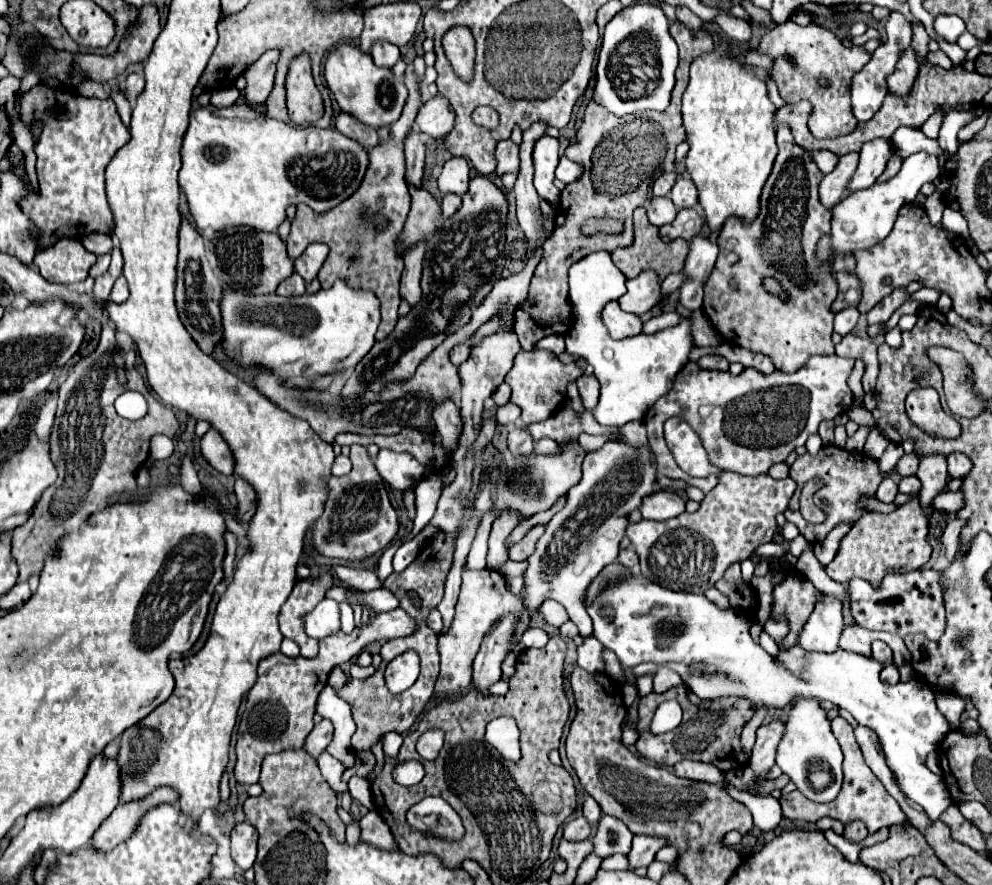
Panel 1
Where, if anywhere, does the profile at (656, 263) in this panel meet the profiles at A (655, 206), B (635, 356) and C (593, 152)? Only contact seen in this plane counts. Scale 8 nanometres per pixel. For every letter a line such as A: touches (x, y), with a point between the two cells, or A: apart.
A: touches (649, 220)
B: touches (617, 267)
C: touches (632, 230)

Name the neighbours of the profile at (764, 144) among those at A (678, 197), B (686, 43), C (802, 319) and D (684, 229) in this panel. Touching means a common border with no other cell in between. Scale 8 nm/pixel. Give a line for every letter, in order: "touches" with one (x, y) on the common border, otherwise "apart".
A: touches (695, 187)
B: touches (691, 64)
C: touches (737, 218)
D: touches (702, 214)

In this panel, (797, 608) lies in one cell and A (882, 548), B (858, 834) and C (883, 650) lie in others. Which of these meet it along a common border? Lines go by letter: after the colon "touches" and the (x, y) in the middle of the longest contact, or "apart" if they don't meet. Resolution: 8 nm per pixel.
A: apart
B: apart
C: apart

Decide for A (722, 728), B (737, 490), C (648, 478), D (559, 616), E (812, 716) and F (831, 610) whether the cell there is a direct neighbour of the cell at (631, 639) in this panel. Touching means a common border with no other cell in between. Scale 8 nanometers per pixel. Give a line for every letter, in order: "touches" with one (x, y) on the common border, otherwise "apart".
A: touches (732, 696)
B: touches (667, 587)
C: touches (590, 618)
D: apart
E: touches (804, 697)
F: touches (815, 650)

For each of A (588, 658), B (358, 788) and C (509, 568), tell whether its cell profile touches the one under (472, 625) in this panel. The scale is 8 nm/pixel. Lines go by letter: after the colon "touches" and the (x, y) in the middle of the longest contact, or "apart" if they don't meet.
A: apart
B: apart
C: touches (501, 574)

